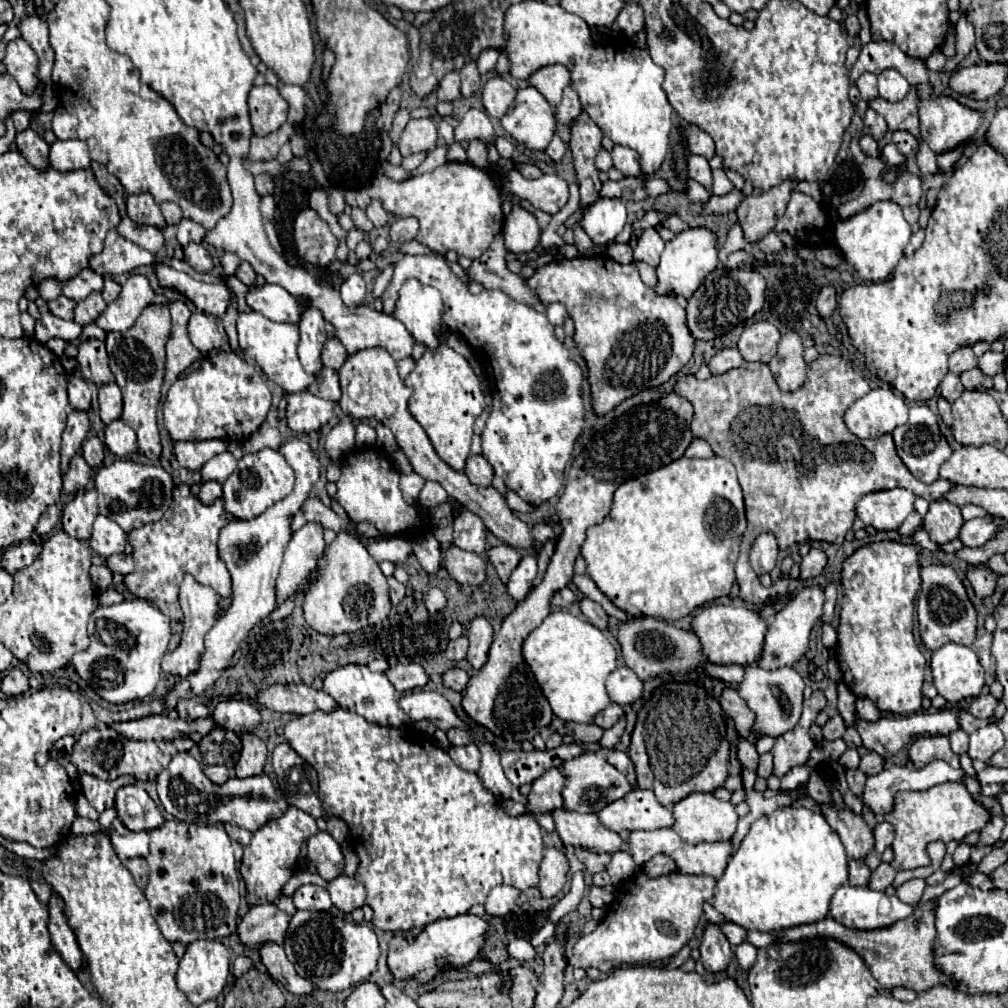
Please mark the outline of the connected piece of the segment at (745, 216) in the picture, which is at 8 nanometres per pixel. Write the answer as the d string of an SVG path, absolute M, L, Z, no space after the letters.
M784 180L782 184L770 188L768 192L762 192L760 196L748 196L740 202L736 214L746 242L754 244L774 230L778 218L784 216L794 186L794 180Z

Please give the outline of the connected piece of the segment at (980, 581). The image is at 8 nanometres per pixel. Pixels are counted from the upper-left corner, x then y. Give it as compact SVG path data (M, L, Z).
M984 564L970 568L968 570L968 580L972 582L972 588L974 588L976 596L980 596L980 598L986 598L994 592L996 574L990 568L986 568Z

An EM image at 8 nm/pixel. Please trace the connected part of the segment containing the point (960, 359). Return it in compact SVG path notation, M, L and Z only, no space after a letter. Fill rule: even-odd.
M970 346L958 348L958 350L950 356L948 366L950 366L950 372L954 372L954 374L962 374L962 372L966 372L966 370L972 370L972 368L976 366L976 356L974 356L972 348L970 348Z

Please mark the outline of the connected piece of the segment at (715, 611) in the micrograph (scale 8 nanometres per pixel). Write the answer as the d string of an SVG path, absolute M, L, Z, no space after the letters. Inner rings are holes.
M706 606L702 608L694 620L692 630L698 634L704 656L712 664L728 666L728 664L752 664L758 662L764 648L764 636L766 636L766 622L752 610L742 606Z

